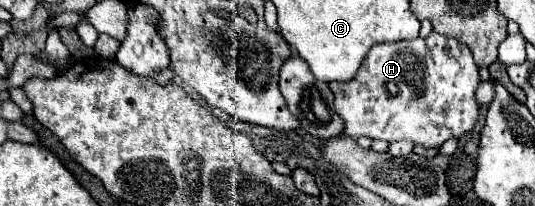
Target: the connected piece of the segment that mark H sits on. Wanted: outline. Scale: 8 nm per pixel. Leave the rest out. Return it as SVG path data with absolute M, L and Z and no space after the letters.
M431 31L425 39L417 37L413 41L373 45L369 55L365 55L357 75L349 83L329 83L329 87L335 95L335 109L345 121L345 135L365 135L369 139L383 139L387 143L409 139L415 145L441 147L447 139L459 139L475 127L481 111L481 105L475 99L479 83L479 67L473 61L473 53L469 53L469 49L457 39L449 39Z

